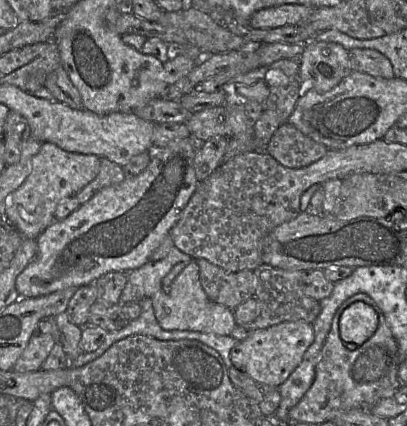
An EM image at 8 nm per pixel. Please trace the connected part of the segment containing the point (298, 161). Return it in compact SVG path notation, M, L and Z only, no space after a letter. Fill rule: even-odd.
M286 122L276 130L264 151L281 165L298 169L318 161L329 150Z

